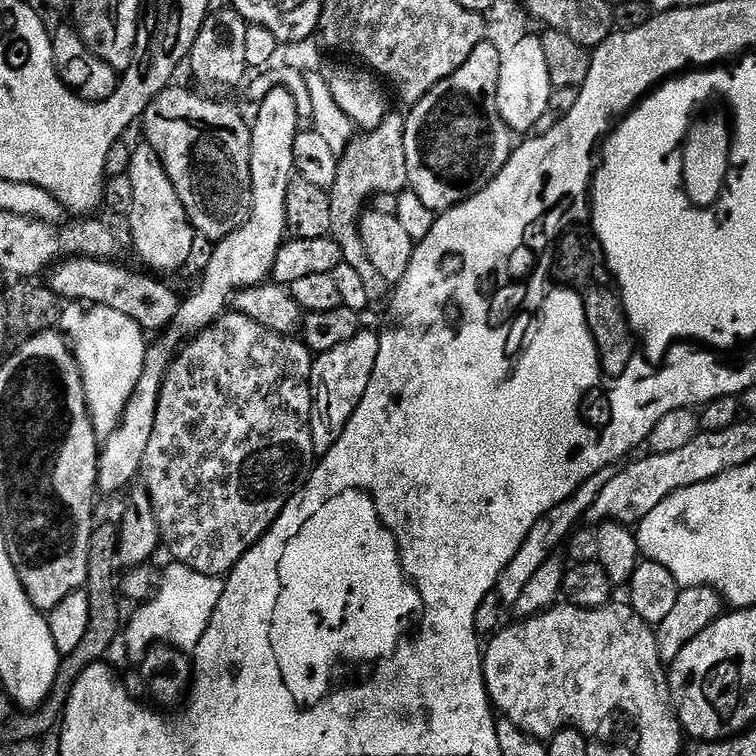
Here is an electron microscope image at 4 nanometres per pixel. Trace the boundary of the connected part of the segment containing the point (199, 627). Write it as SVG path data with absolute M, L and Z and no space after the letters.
M172 562L169 565L163 569L156 595L147 603L141 603L129 620L127 617L122 640L128 643L128 652L136 662L142 661L155 644L172 645L185 654L191 653L198 646L202 634L206 634L214 610L226 595L226 584L221 577L207 576L184 564Z

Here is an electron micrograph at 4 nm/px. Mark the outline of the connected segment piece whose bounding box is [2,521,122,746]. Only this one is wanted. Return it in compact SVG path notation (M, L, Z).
M115 521L97 523L88 537L86 547L88 549L88 583L86 590L88 599L91 602L90 624L87 626L86 635L82 638L81 645L77 649L61 659L60 672L56 676L56 685L59 688L53 689L49 698L38 708L24 711L24 717L18 718L18 720L12 718L8 722L8 716L6 716L5 728L14 730L14 732L2 732L2 738L6 738L6 746L9 744L31 743L42 739L40 737L52 730L54 732L61 723L63 710L68 701L68 693L71 691L74 681L89 666L99 663L104 658L103 655L111 648L115 638L117 640L121 633L122 616L120 620L120 608L116 602L118 596L116 568L118 569L120 548L119 525Z

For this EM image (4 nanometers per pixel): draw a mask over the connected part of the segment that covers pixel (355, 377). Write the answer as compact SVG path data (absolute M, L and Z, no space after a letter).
M361 330L349 341L342 342L329 352L319 353L312 361L312 437L316 441L317 453L329 452L332 443L342 434L342 430L350 422L354 410L358 410L358 402L366 394L366 386L370 386L370 378L374 374L374 366L378 362L380 337L374 331Z

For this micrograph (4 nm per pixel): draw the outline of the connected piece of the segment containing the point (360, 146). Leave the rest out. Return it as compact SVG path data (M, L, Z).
M396 110L389 111L377 128L369 128L353 135L346 150L339 153L336 177L330 189L333 213L359 214L365 211L367 204L364 203L371 196L380 196L383 192L399 194L408 188L408 167L404 145L405 119L403 111L401 113Z

